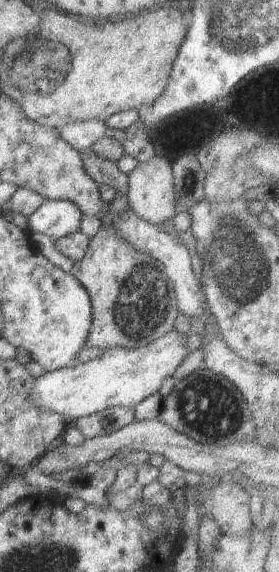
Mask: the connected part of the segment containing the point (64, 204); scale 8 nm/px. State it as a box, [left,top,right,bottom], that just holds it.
[29,199,83,239]

